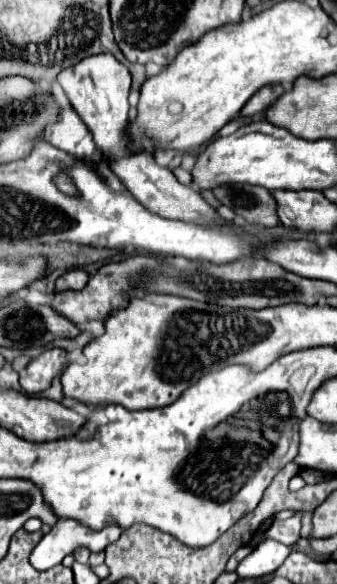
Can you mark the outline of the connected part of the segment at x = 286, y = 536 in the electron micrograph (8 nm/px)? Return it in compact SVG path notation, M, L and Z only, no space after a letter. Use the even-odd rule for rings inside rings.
M300 513L286 521L274 521L272 527L264 533L264 539L280 539L284 545L296 543L300 537Z

